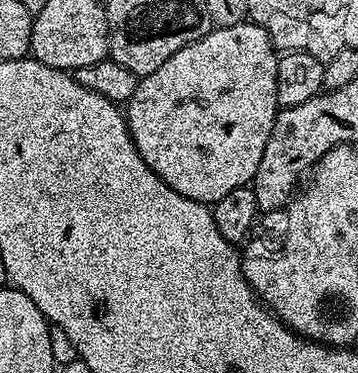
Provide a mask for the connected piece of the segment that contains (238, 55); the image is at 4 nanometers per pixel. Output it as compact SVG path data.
M245 20L233 26L215 27L202 40L194 40L194 44L186 44L162 68L158 68L152 74L143 75L136 83L136 91L132 99L126 103L126 117L128 119L128 131L132 134L134 144L146 160L146 164L158 177L174 192L182 192L190 200L198 200L205 204L214 204L222 200L234 188L242 188L251 183L252 177L258 172L258 164L262 164L262 152L266 148L266 140L270 140L270 132L274 128L274 120L278 113L278 51L273 46L270 36L257 24L251 20Z

